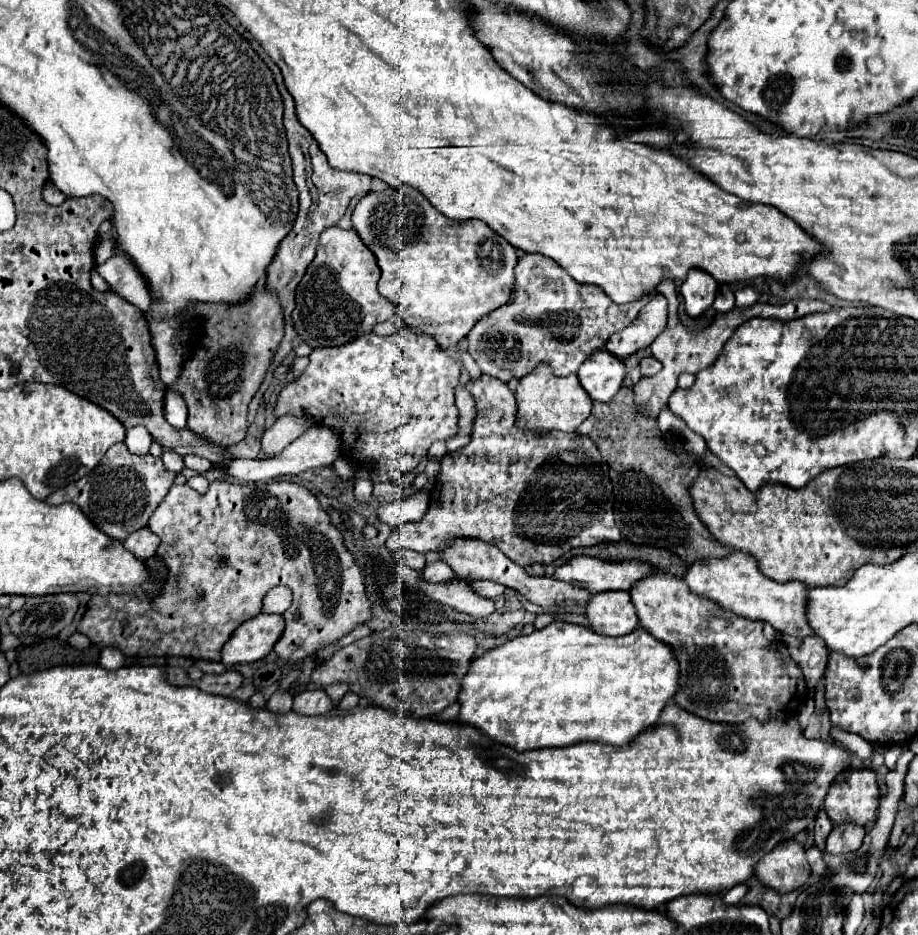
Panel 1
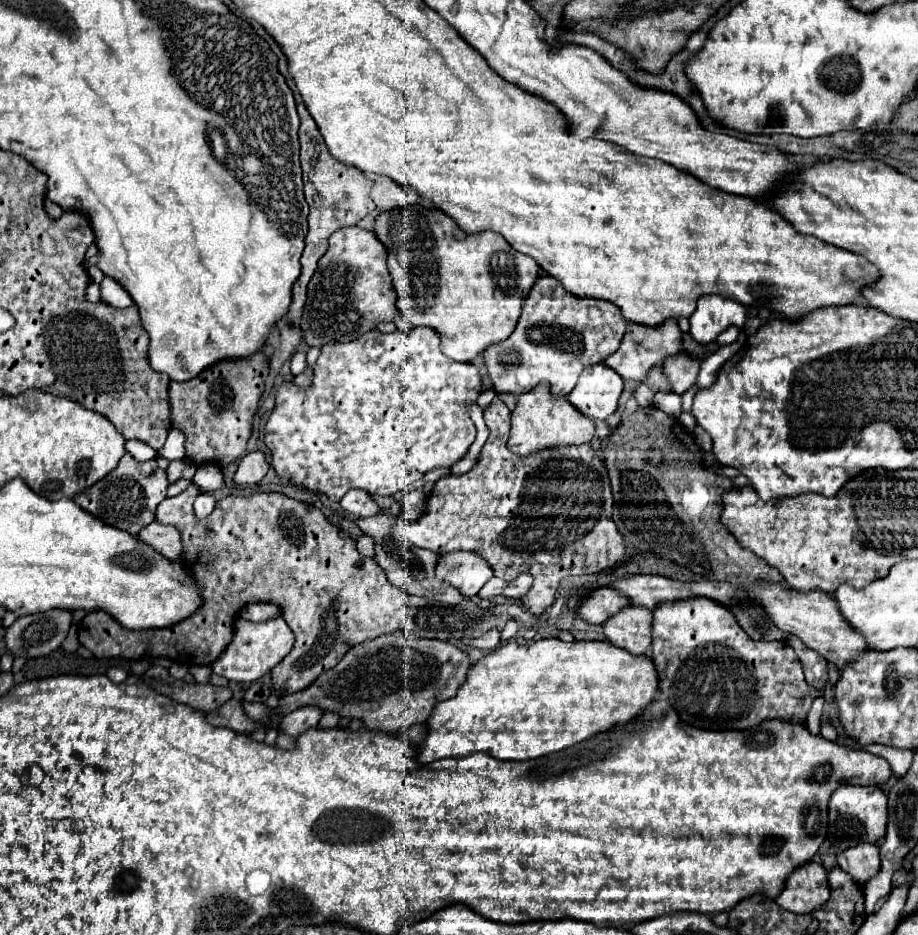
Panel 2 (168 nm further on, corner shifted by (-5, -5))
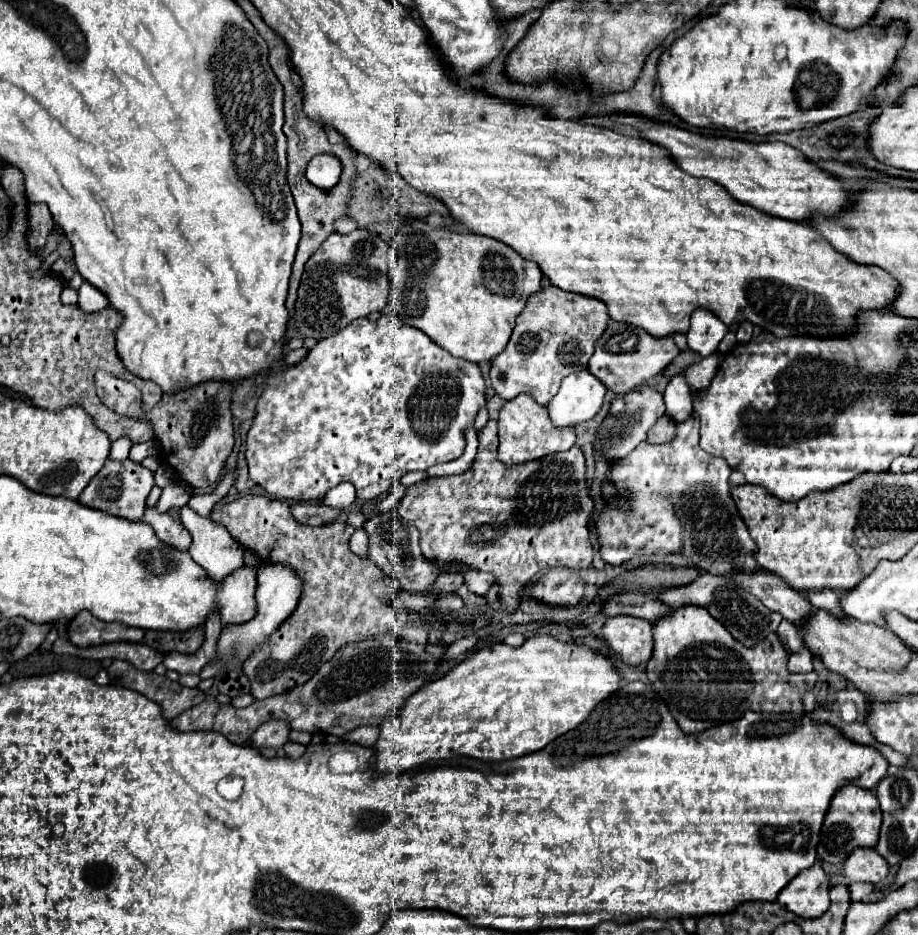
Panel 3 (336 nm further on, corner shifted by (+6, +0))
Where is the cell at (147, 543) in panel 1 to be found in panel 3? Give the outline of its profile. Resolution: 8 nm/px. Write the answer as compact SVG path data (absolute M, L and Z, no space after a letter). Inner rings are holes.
M155 506L147 508L143 514L143 522L149 524L161 542L185 552L191 546L191 534L181 522L175 522L169 514L161 514Z

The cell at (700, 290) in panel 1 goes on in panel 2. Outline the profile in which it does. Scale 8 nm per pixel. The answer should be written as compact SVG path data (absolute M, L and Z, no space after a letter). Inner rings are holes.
M704 295L698 301L698 307L690 319L690 335L698 343L708 345L716 341L716 337L732 325L742 329L744 319L746 309L740 303L734 303L718 295Z

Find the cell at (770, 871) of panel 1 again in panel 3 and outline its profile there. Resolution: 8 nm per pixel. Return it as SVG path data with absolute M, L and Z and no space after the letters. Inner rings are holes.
M821 864L799 872L777 896L777 902L801 918L817 918L829 908L829 878Z

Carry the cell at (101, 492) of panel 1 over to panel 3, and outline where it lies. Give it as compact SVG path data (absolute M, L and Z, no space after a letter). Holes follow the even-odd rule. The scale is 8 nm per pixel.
M107 458L105 466L97 472L97 476L81 492L79 502L89 506L89 508L107 512L111 516L119 516L119 518L125 518L125 520L131 520L131 522L139 522L143 512L145 512L145 502L147 502L147 496L149 496L153 486L155 486L153 472L147 470L143 464L131 462L129 458L123 460L123 462Z

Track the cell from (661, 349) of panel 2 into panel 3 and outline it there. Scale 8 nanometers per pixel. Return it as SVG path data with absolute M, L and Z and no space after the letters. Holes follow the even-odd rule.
M611 320L607 330L595 344L595 354L591 356L587 368L615 394L627 394L635 386L647 384L651 378L655 378L677 354L679 354L679 348L675 346L673 336L655 338L637 326Z

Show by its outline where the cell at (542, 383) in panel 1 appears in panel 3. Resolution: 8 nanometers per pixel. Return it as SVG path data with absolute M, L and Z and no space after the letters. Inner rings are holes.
M519 394L509 400L499 414L499 460L507 464L521 464L543 458L553 452L569 450L575 444L573 428L555 428L547 414L547 406L539 406L529 394Z

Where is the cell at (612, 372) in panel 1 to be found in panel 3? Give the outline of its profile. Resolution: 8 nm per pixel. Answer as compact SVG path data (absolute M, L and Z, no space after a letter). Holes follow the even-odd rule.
M587 368L563 378L557 396L547 404L555 426L577 426L591 420L603 406L607 388Z

